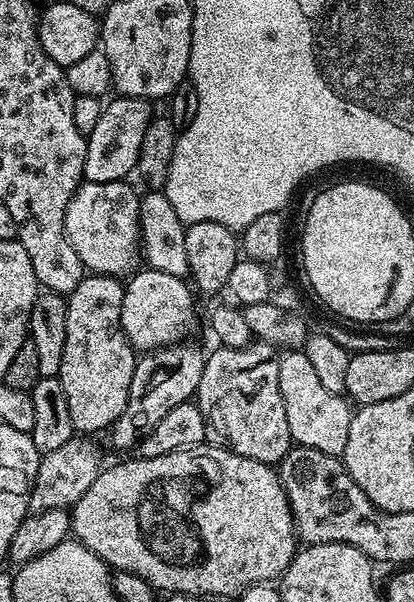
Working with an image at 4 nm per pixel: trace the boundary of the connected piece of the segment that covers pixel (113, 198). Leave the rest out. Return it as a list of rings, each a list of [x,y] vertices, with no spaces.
[[[85,180],[65,209],[65,235],[69,245],[79,255],[83,268],[93,274],[124,277],[131,274],[139,262],[141,198],[129,185],[126,181],[92,183]]]

